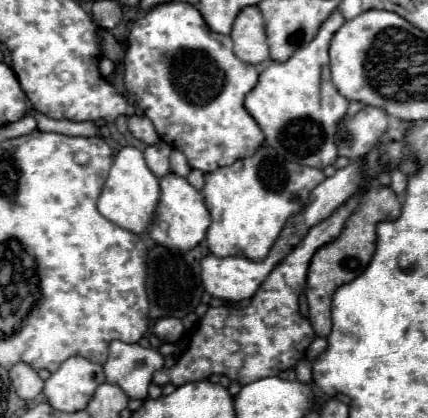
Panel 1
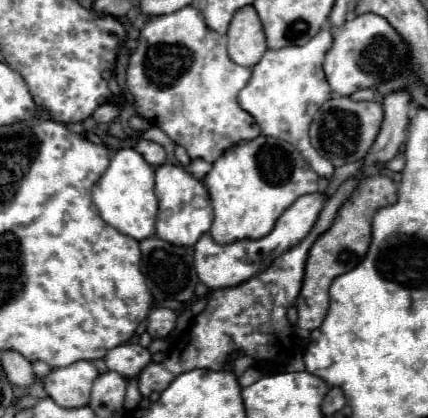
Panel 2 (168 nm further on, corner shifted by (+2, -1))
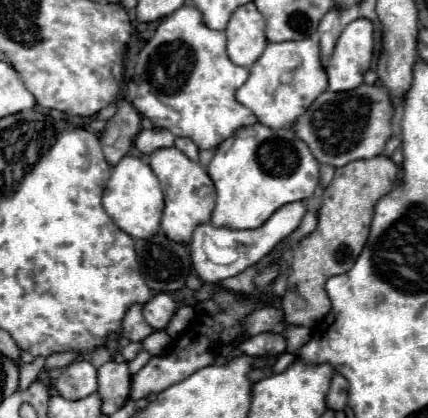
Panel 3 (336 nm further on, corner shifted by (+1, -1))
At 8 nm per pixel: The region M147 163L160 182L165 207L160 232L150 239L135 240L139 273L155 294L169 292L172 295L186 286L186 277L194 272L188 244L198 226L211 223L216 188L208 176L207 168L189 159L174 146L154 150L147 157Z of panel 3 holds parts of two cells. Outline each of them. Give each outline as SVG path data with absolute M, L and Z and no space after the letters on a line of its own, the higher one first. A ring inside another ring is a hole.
M176 147L156 149L147 157L154 175L160 182L165 207L161 217L161 232L171 241L190 244L194 230L200 225L211 223L215 206L216 188L208 176L207 168L192 161Z
M161 231L150 239L135 240L135 251L139 273L155 294L169 292L172 295L173 292L180 291L186 286L186 277L194 272L188 245L171 241Z

